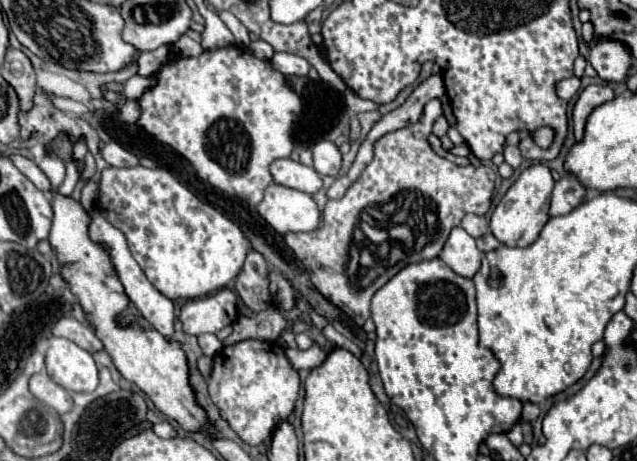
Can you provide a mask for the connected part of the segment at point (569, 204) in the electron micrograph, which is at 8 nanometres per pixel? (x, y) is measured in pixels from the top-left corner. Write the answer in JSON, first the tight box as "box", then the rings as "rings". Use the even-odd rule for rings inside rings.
{"box":[549,175,587,217],"rings":[[[571,175],[561,177],[555,183],[555,189],[553,189],[549,215],[555,217],[555,215],[571,213],[577,205],[581,205],[581,201],[585,199],[585,195],[587,195],[587,189],[575,177],[571,177]]]}

